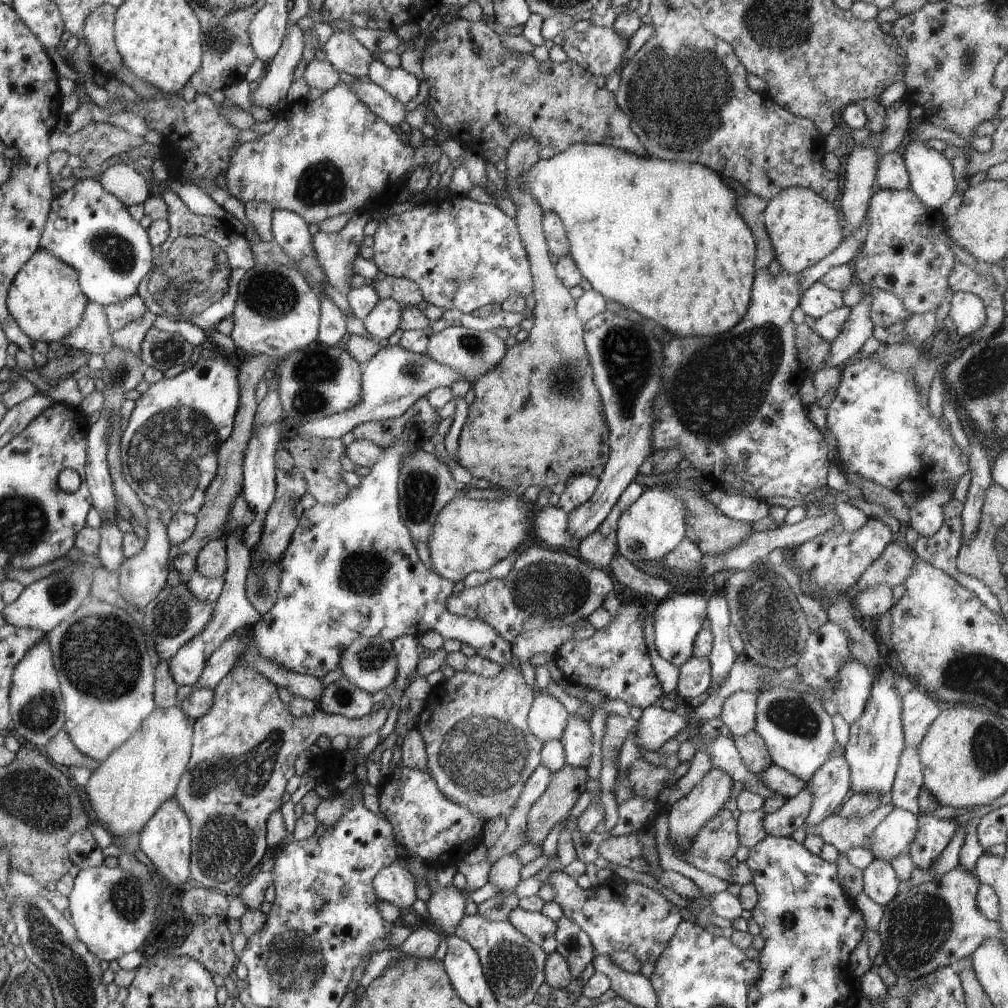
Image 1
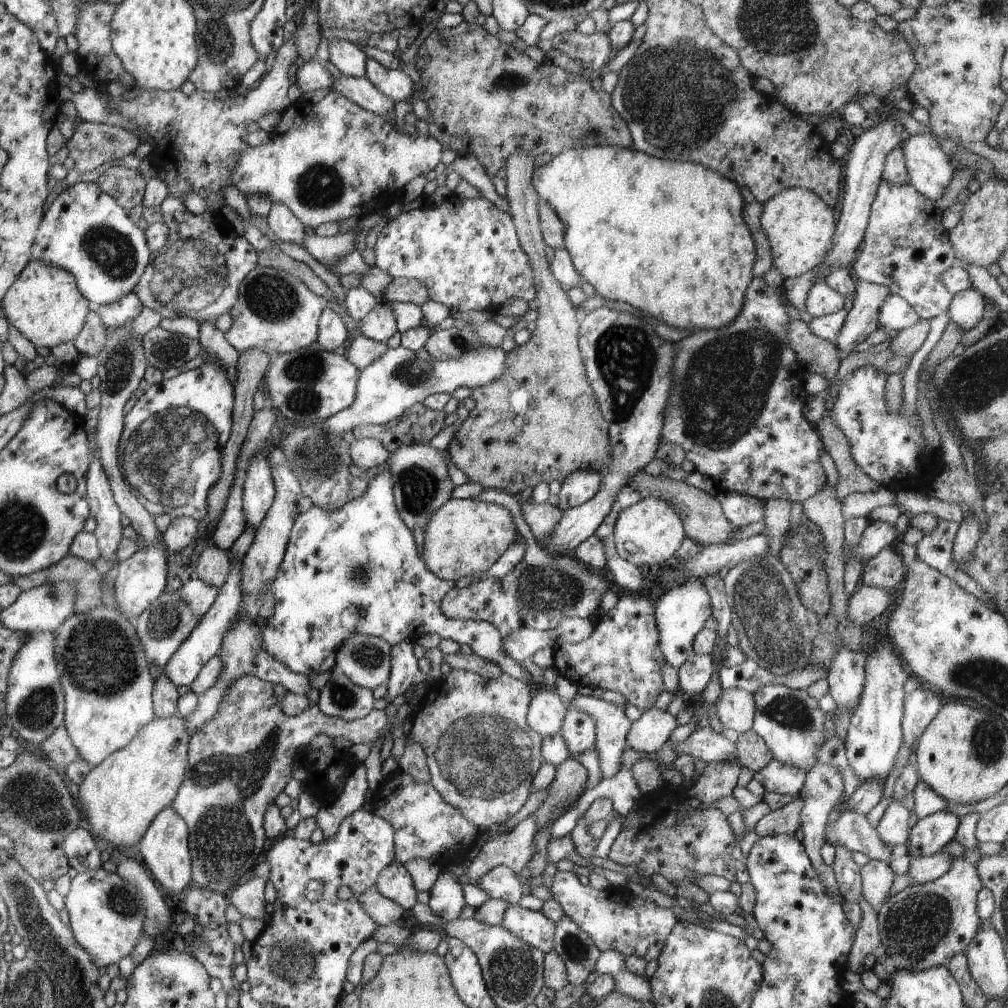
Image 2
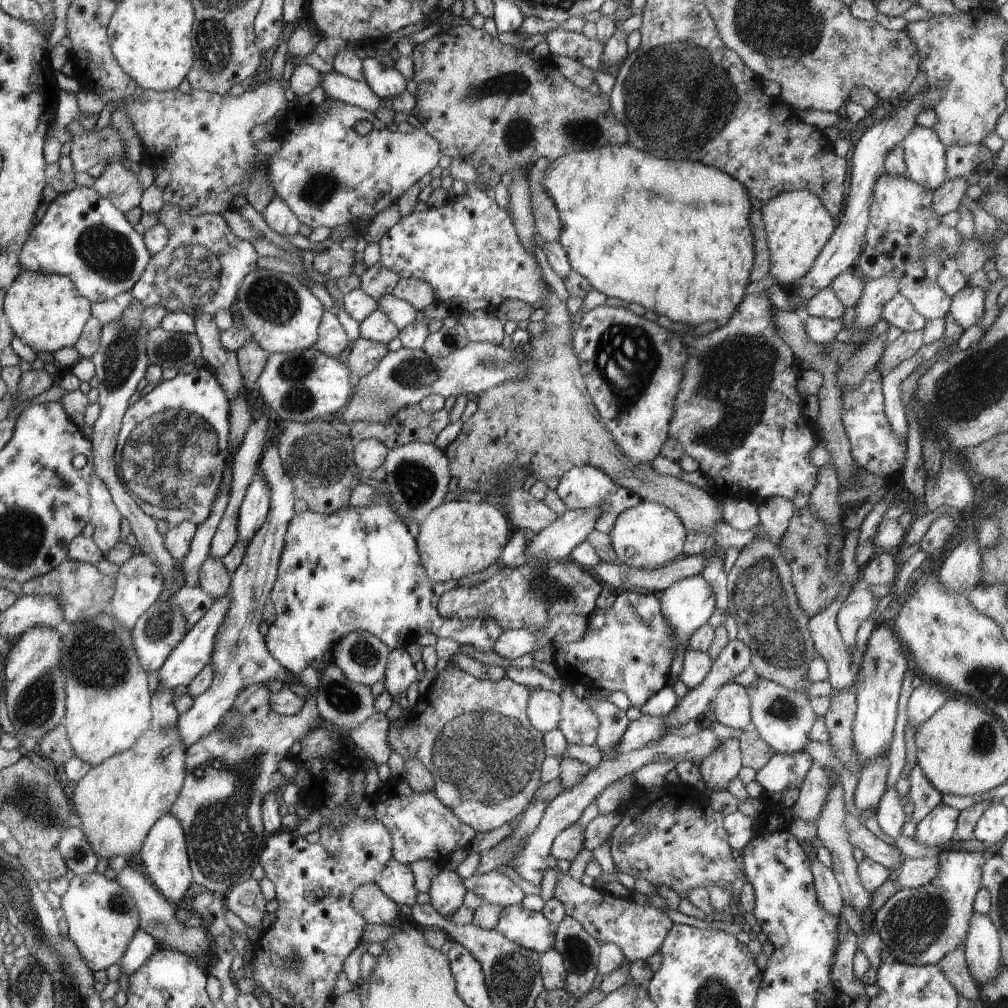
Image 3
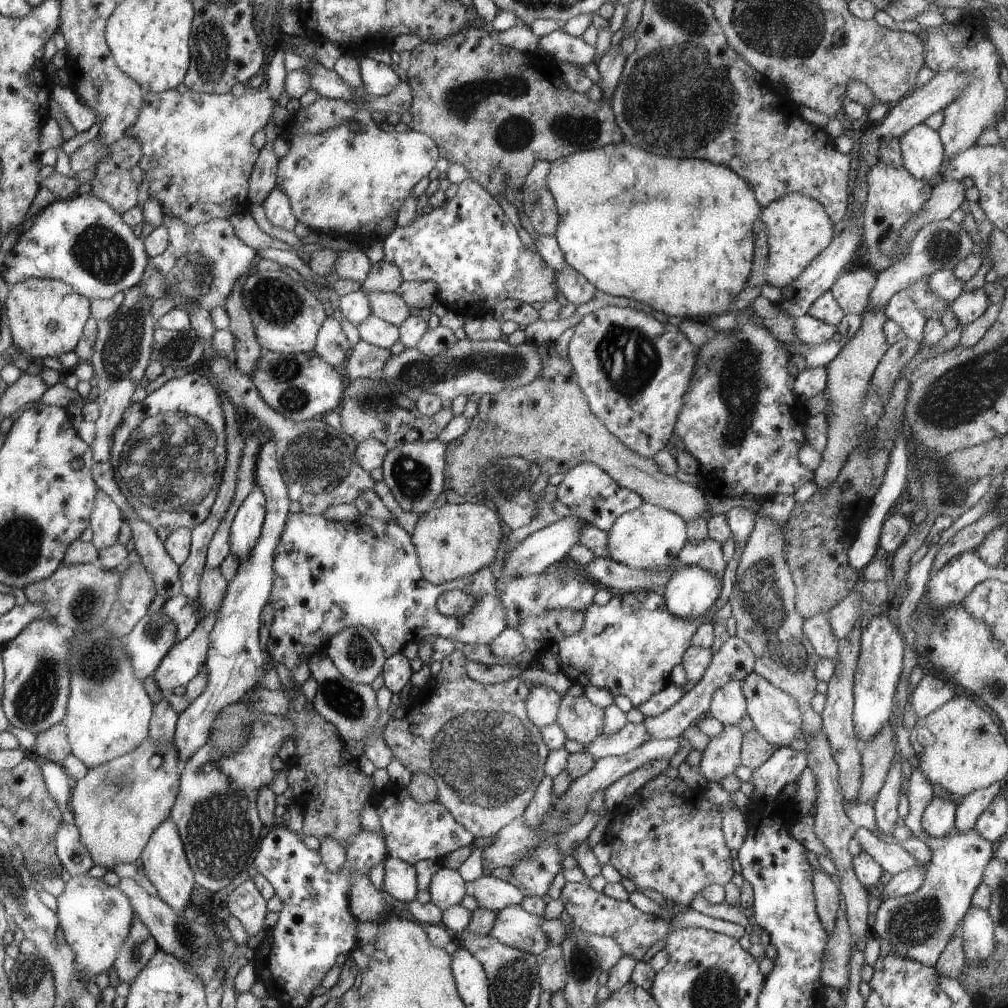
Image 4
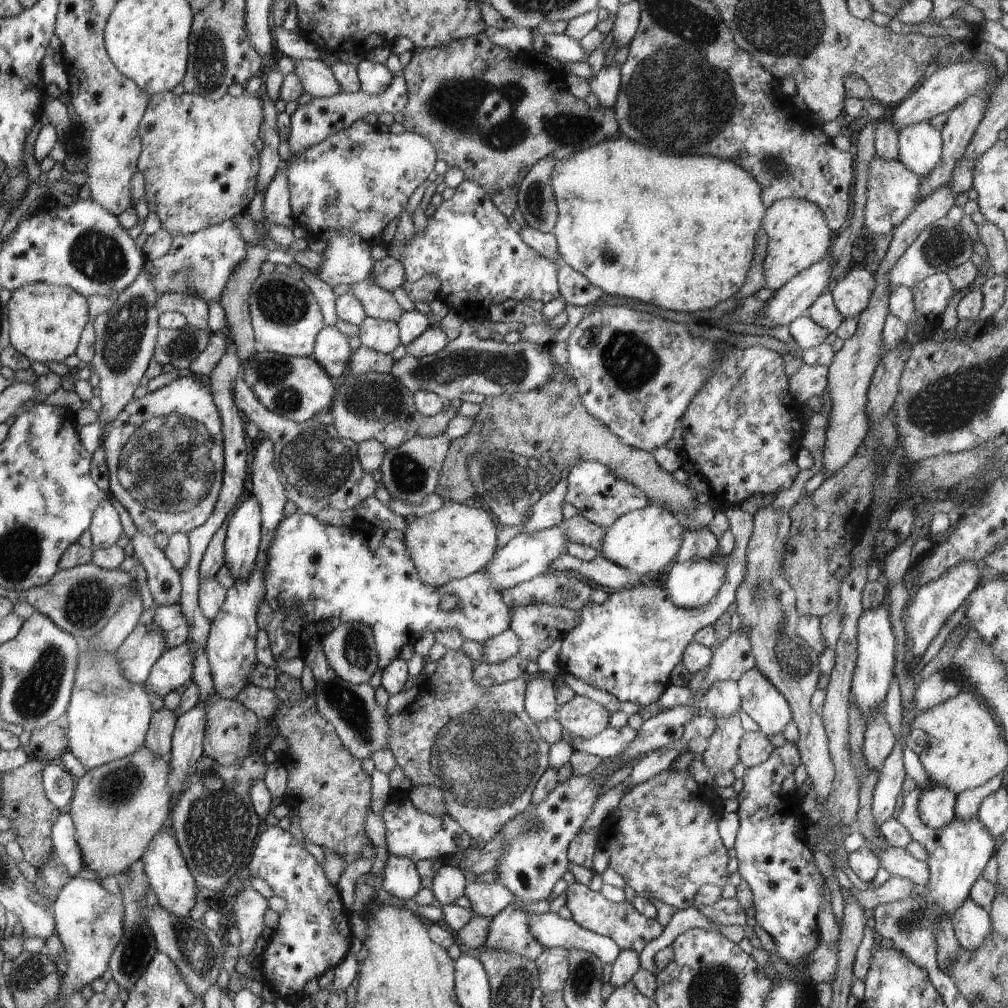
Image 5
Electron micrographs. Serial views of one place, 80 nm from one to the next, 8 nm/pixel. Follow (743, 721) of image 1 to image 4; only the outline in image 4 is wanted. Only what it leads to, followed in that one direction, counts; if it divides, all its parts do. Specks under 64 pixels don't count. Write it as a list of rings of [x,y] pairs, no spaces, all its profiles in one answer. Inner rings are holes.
[[[731,681],[718,688],[712,696],[708,715],[723,725],[738,726],[748,714],[746,698],[742,692],[742,682]]]

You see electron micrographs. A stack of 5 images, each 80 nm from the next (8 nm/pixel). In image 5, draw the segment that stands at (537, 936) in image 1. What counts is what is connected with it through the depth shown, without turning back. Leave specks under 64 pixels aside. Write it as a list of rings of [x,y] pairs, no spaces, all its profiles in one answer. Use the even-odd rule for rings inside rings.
[[[509,904],[491,918],[487,939],[483,945],[486,948],[504,950],[534,961],[545,949],[530,934],[528,914],[516,908],[514,904]]]

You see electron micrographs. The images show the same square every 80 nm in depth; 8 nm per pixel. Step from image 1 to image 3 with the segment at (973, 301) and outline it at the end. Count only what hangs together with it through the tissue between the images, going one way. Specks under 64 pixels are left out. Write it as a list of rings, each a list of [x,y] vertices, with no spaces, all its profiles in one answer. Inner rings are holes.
[[[969,284],[952,299],[948,315],[954,318],[962,329],[979,323],[985,312],[985,290]]]

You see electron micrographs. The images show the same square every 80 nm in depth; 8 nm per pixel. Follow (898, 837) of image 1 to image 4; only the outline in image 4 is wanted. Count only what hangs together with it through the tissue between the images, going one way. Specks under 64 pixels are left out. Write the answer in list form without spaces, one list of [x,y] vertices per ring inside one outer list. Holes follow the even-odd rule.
[[[894,756],[892,766],[882,790],[872,802],[876,813],[875,825],[884,834],[892,834],[894,828],[902,823],[898,813],[900,790],[902,790],[902,766],[904,760]]]

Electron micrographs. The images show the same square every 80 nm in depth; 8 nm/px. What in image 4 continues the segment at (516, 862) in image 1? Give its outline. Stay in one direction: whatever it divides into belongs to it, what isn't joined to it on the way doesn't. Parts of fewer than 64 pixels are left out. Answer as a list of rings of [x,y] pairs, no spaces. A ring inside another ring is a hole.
[[[484,874],[473,882],[465,883],[467,896],[476,898],[478,907],[488,908],[498,913],[512,905],[520,905],[525,895],[512,882],[504,882],[489,874]]]

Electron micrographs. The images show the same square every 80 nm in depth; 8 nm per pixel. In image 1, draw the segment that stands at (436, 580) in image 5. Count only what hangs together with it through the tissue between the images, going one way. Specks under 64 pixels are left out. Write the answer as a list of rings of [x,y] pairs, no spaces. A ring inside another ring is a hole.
[[[461,491],[438,513],[427,545],[431,550],[432,570],[456,583],[472,571],[488,570],[508,553],[522,548],[533,524],[534,503],[507,493],[504,499],[475,500]]]

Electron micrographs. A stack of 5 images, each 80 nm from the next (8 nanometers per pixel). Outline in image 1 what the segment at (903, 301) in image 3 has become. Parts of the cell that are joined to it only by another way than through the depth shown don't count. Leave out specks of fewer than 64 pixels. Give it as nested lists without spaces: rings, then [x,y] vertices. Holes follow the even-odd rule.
[[[874,288],[871,295],[871,319],[876,326],[885,328],[896,322],[906,322],[912,317],[902,299],[894,293]]]

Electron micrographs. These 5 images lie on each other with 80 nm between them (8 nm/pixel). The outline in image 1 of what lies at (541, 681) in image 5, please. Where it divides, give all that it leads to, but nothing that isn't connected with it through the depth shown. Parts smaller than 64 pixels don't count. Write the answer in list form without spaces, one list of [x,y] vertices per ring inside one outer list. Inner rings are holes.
[[[538,694],[527,716],[528,726],[542,742],[560,739],[569,716],[555,696]]]

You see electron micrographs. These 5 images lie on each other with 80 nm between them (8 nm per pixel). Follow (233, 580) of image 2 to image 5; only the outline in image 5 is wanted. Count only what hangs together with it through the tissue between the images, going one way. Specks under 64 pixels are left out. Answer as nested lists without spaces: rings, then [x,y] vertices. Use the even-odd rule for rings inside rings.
[[[186,642],[173,649],[166,649],[161,658],[154,663],[149,678],[145,680],[144,688],[148,688],[155,695],[166,696],[169,692],[175,691],[178,686],[186,685],[191,681],[193,671],[193,650]]]

